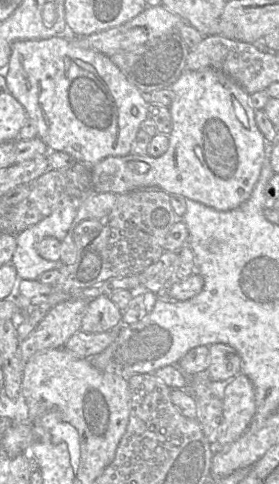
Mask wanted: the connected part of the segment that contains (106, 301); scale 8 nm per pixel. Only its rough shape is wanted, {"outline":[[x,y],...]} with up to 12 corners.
{"outline":[[109,296],[88,302],[81,331],[119,328],[123,311]]}

